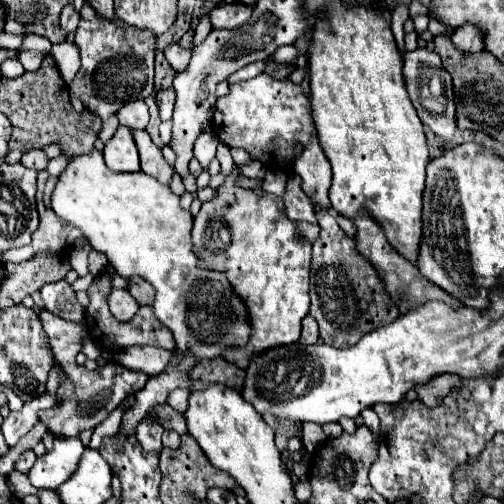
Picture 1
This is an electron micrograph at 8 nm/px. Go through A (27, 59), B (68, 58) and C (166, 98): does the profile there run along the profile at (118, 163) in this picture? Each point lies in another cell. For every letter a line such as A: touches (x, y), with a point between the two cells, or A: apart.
A: apart
B: apart
C: apart

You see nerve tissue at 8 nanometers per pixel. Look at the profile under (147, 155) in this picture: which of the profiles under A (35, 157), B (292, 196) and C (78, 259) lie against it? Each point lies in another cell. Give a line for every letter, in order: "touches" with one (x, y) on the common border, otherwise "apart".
A: apart
B: apart
C: apart

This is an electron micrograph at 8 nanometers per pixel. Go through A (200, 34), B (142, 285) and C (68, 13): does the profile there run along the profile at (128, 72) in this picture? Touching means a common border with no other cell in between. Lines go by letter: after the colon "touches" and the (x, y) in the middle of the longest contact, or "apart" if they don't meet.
A: apart
B: apart
C: touches (79, 20)

